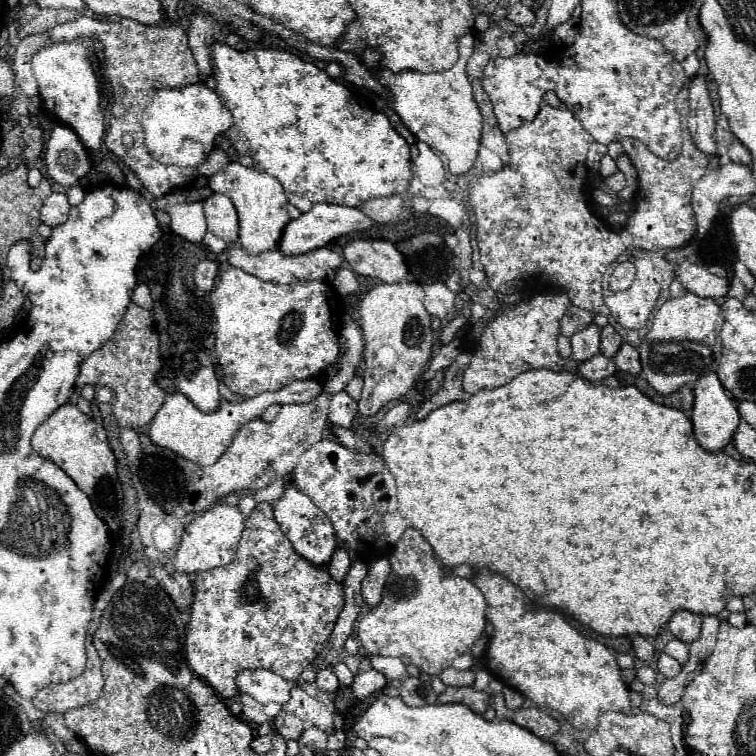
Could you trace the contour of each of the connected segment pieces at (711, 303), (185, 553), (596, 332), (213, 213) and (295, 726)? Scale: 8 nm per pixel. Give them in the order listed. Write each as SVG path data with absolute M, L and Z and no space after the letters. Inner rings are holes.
M684 293L680 297L670 297L652 319L652 327L640 345L642 373L646 381L662 395L676 391L684 383L694 383L706 373L718 369L722 355L720 341L722 309L712 297L698 297L694 293Z
M226 503L200 513L184 531L182 543L180 543L176 559L174 559L174 567L178 571L194 573L194 571L206 571L212 567L228 565L234 559L240 537L244 533L244 521L246 521L246 517L242 515L242 511L236 505L226 505Z
M594 323L586 325L586 329L580 329L570 337L570 345L576 361L596 355L600 351L600 327L596 327Z
M214 193L204 201L204 213L208 219L208 229L222 237L228 245L238 241L238 217L232 201L226 195Z
M280 711L278 717L274 719L274 731L284 739L298 739L304 731L304 721L300 717Z

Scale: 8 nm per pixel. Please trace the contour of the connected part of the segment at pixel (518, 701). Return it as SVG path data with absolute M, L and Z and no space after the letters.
M506 689L504 691L504 695L506 695L506 703L508 703L508 707L510 709L518 709L518 707L522 707L524 705L524 697L522 697L522 693L518 693L516 689Z

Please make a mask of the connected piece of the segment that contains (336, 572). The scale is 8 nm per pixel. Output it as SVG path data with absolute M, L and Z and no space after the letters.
M336 547L334 553L332 553L332 557L330 557L330 561L328 561L330 575L336 577L336 579L342 579L346 575L346 571L350 569L350 565L352 565L350 555L342 547Z

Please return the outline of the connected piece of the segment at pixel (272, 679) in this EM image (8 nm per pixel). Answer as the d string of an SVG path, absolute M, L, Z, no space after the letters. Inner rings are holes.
M242 669L236 673L236 685L258 703L284 705L290 697L290 683L268 669Z

